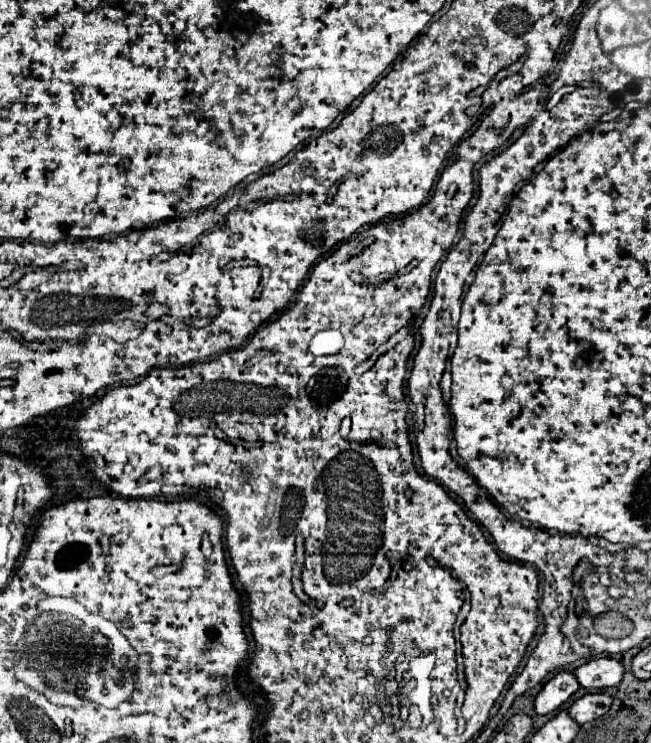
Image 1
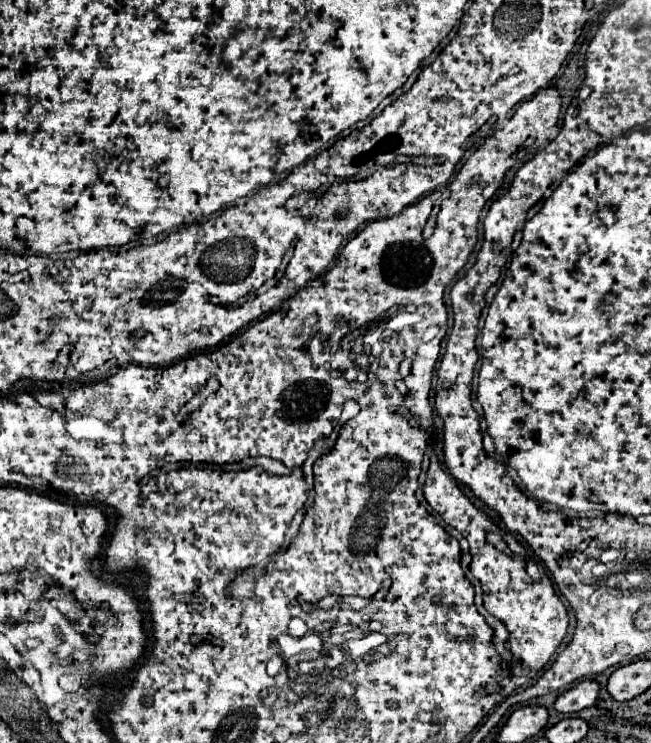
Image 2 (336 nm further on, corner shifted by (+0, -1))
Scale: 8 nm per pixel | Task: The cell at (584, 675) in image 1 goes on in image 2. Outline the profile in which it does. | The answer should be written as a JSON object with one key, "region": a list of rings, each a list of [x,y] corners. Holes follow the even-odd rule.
{"region":[[[582,680],[570,690],[562,692],[554,704],[558,712],[570,714],[570,712],[580,712],[582,708],[588,708],[596,702],[600,692],[600,684],[596,680]]]}

